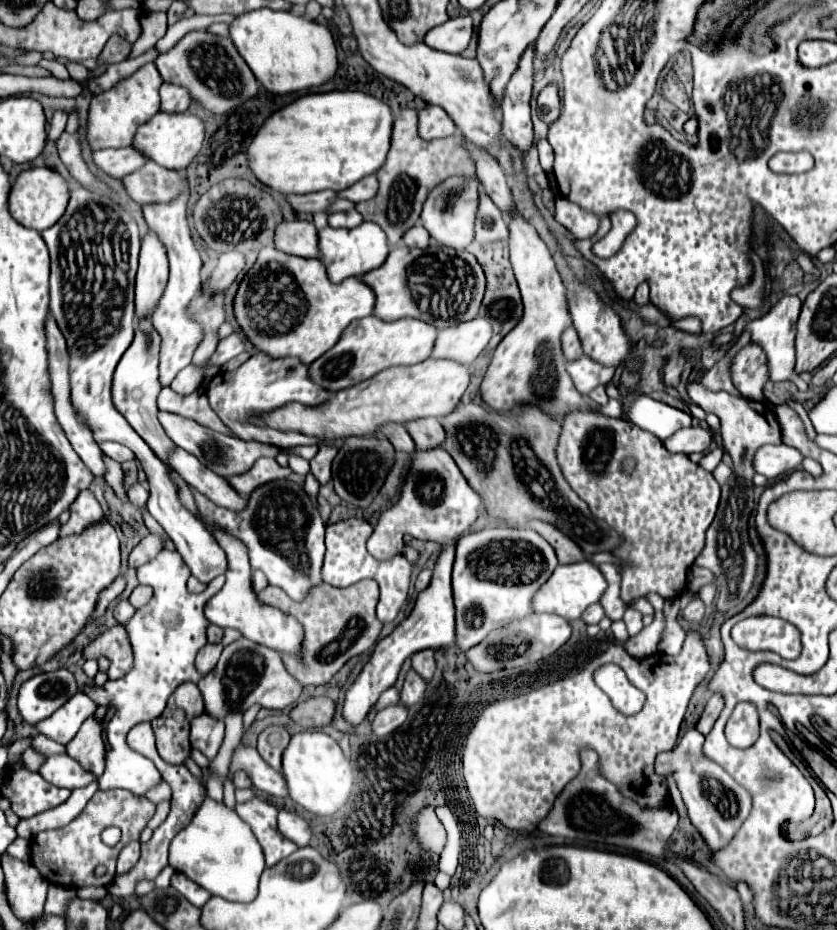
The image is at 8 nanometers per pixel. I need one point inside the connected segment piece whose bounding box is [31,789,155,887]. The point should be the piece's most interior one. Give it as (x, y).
(68, 856)

